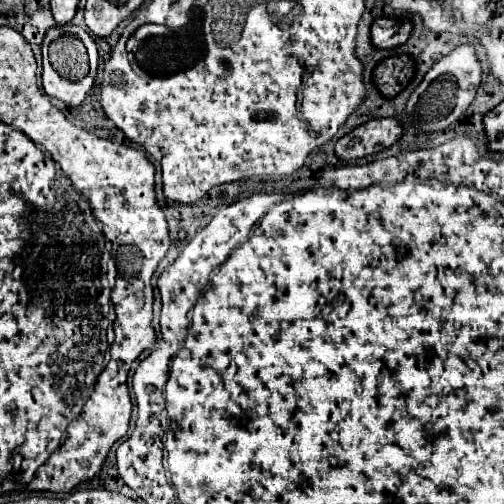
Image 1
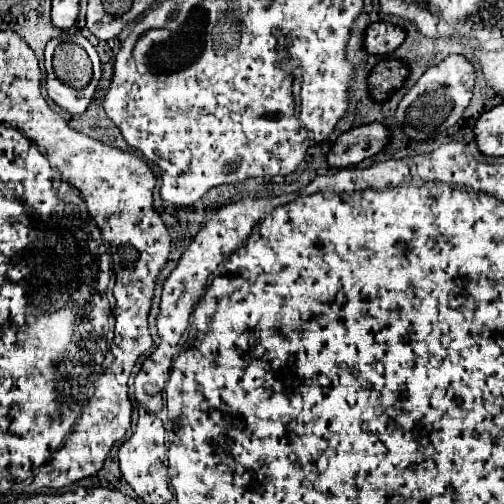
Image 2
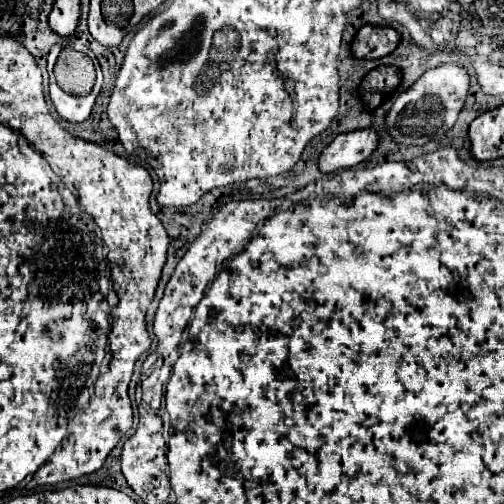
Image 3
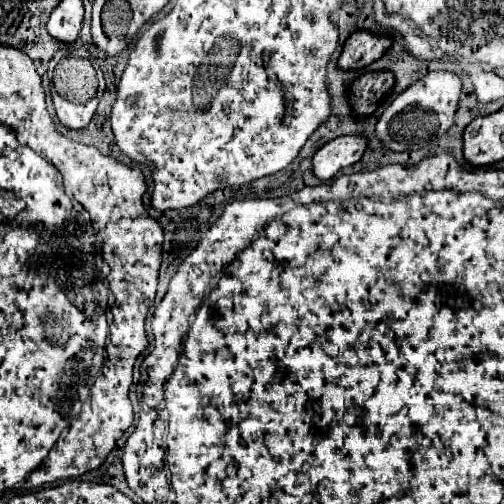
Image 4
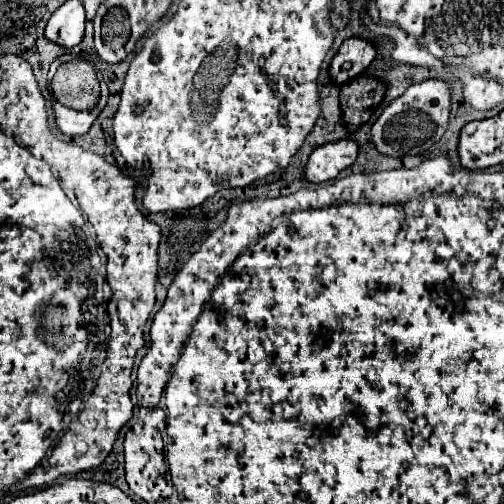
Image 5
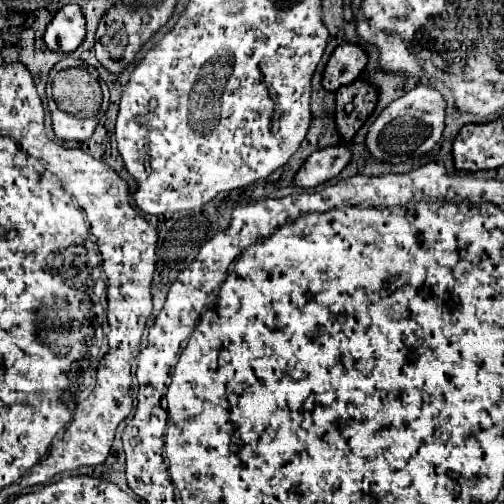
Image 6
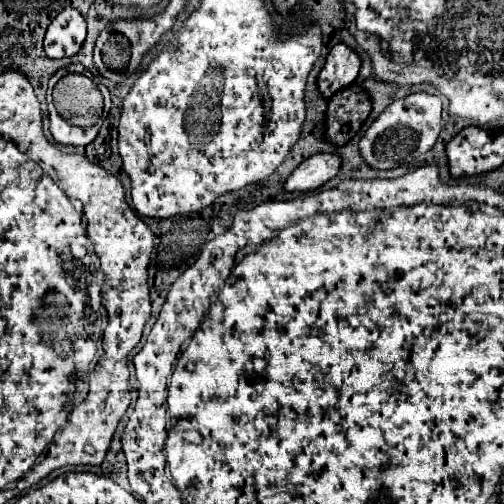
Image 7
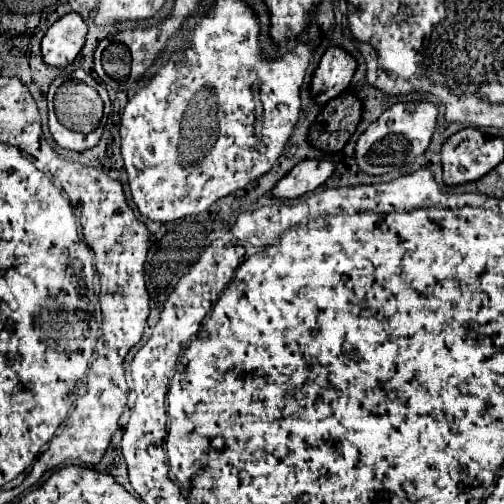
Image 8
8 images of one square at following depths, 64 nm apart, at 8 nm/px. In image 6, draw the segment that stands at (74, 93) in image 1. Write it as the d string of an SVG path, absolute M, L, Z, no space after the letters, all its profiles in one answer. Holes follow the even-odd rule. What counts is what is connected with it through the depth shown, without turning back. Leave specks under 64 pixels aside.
M50 104L50 114L52 114L52 128L58 140L72 140L72 142L86 142L92 138L98 120L80 120L74 116L68 116L66 112L58 110L54 104Z

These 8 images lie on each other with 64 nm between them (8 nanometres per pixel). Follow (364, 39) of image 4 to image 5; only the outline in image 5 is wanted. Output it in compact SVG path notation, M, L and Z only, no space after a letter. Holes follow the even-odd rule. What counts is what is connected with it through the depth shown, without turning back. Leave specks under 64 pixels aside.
M348 38L342 42L340 50L330 62L330 80L334 86L342 86L344 82L360 76L368 64L374 60L376 50L370 42L362 38Z

